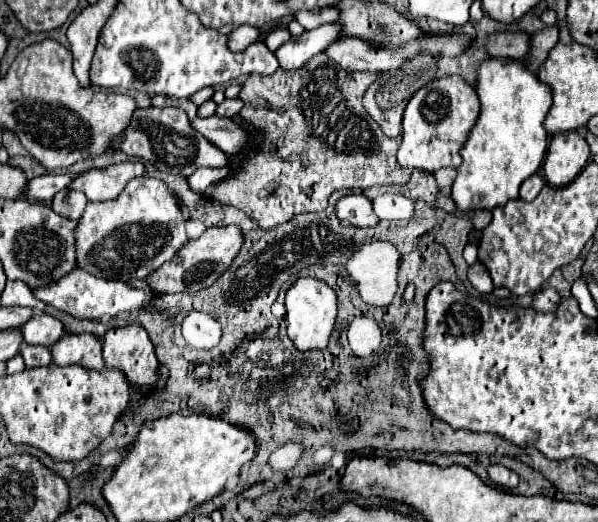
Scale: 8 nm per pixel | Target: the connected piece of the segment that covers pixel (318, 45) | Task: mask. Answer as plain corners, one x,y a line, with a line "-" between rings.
328,23
328,25
320,25
316,29
304,31
298,37
290,37
290,41
286,41
278,51
276,57
280,61
282,69
300,69
310,57
318,55
324,51
324,47
328,47
328,43
336,41
340,37
340,27
336,27
336,23

